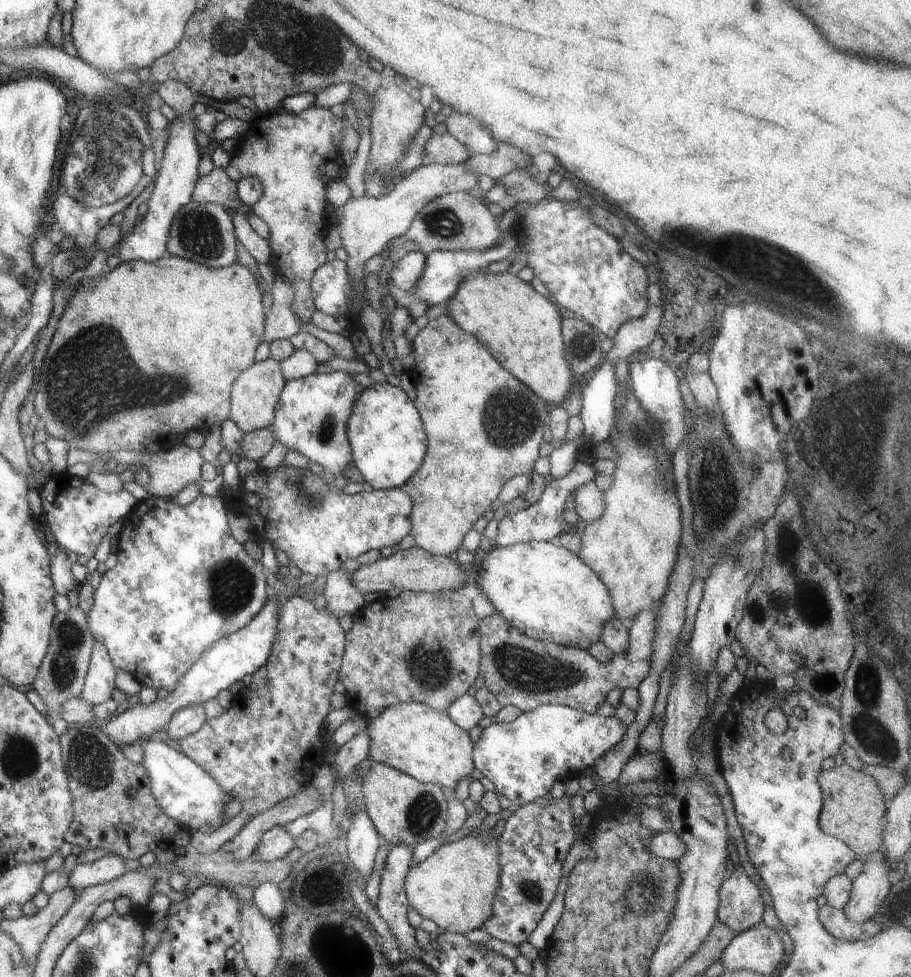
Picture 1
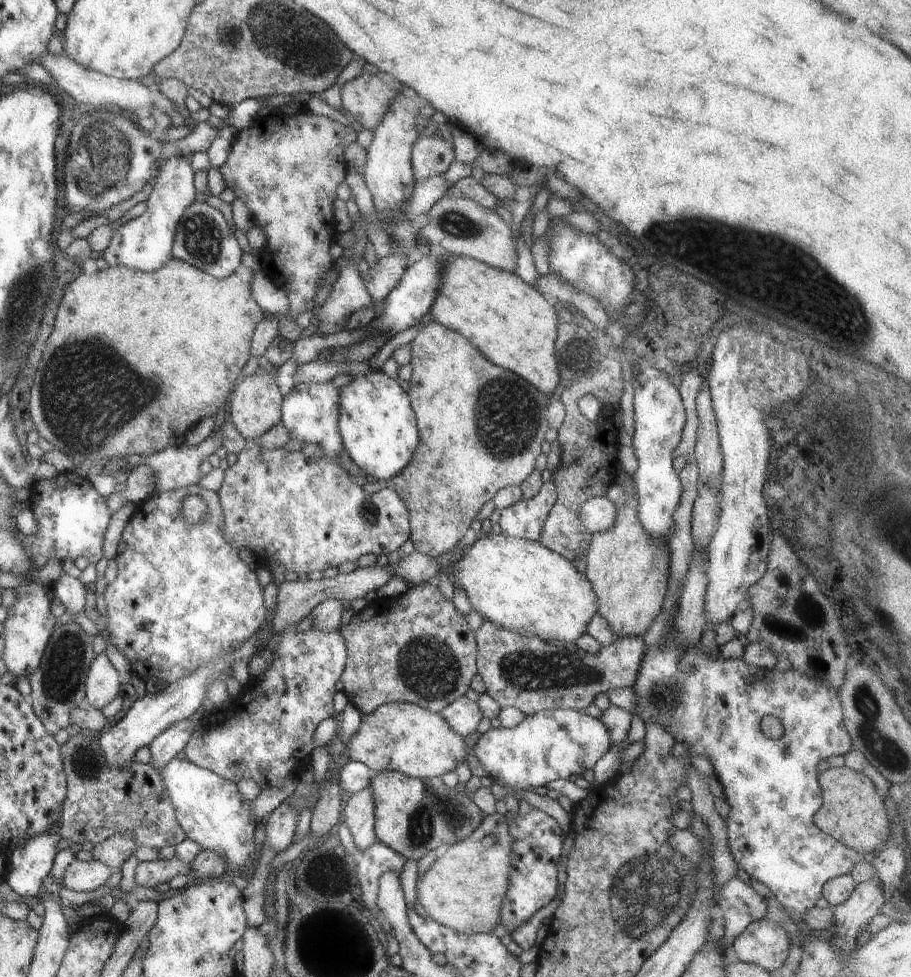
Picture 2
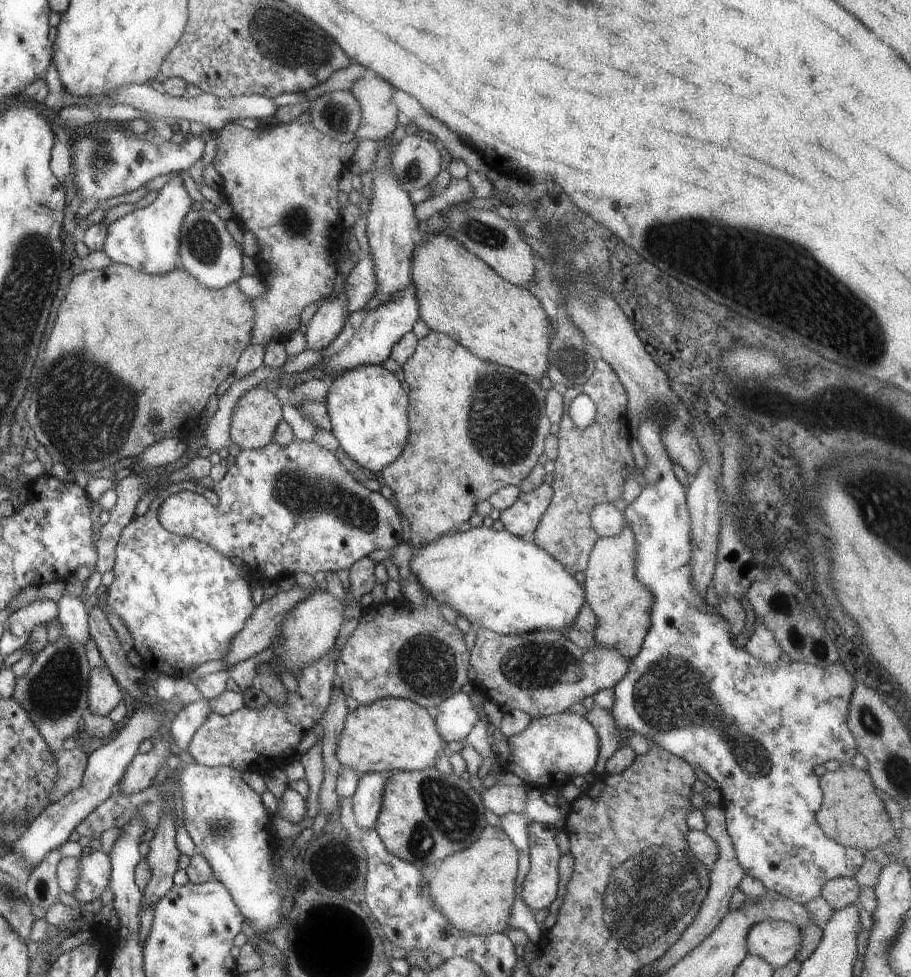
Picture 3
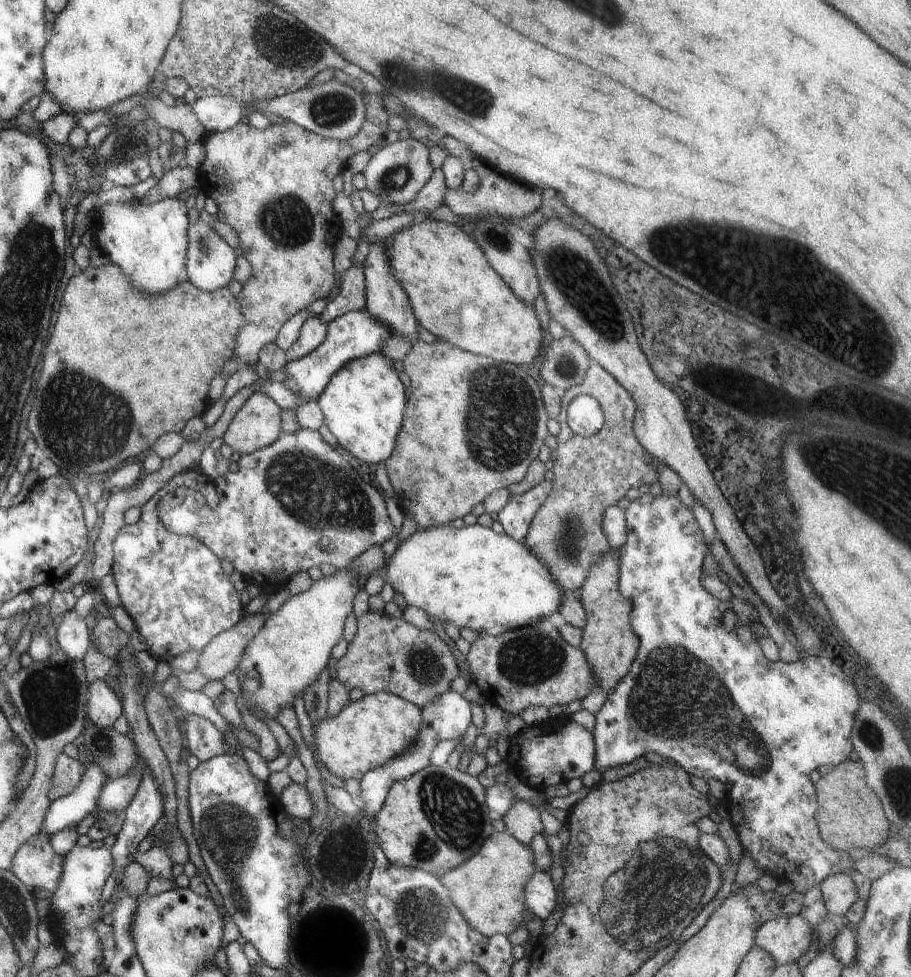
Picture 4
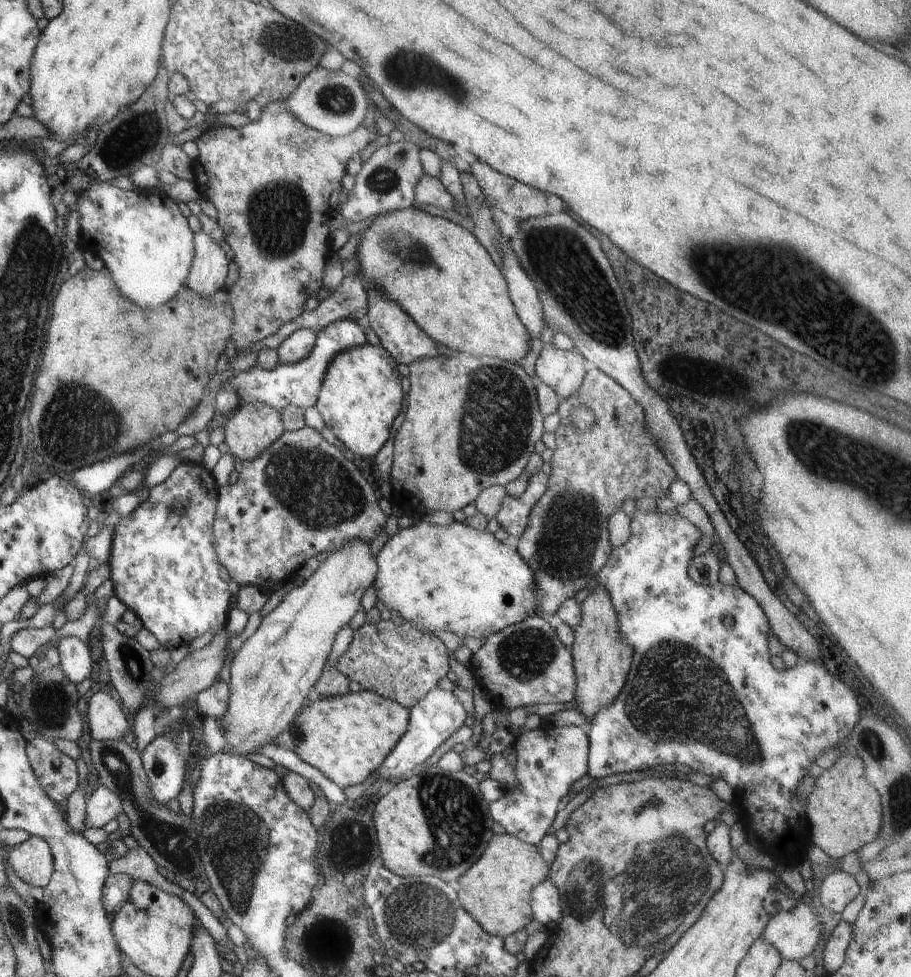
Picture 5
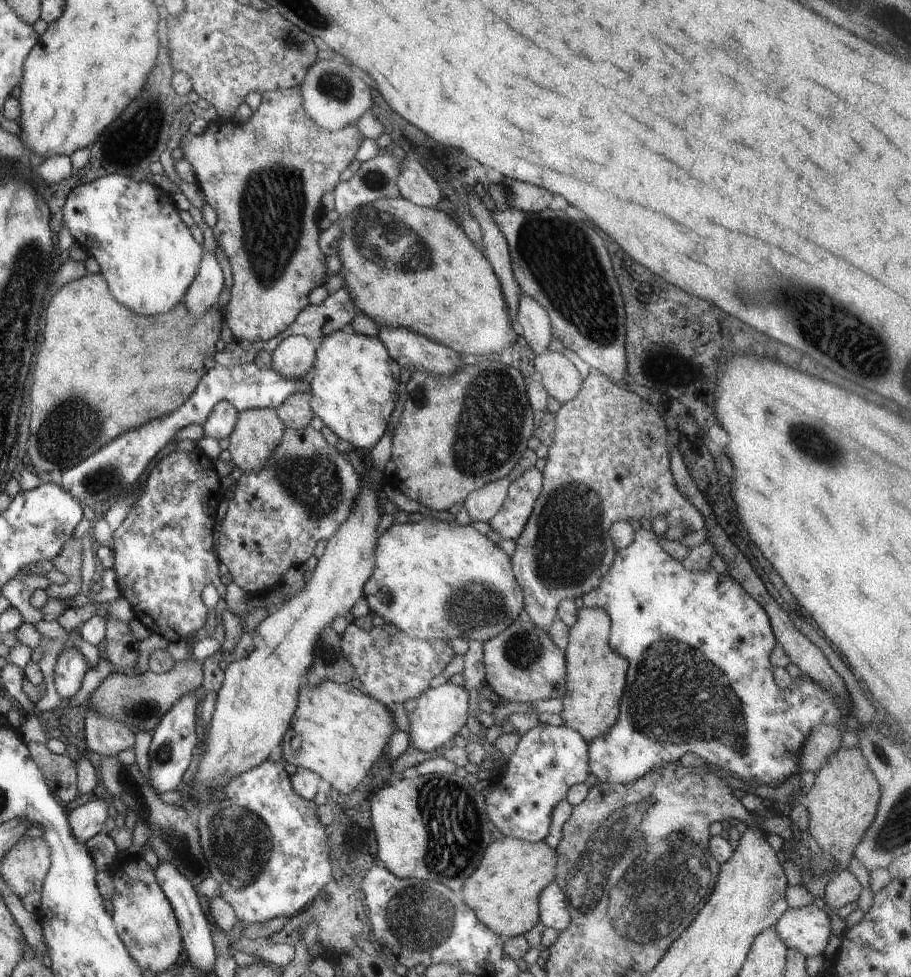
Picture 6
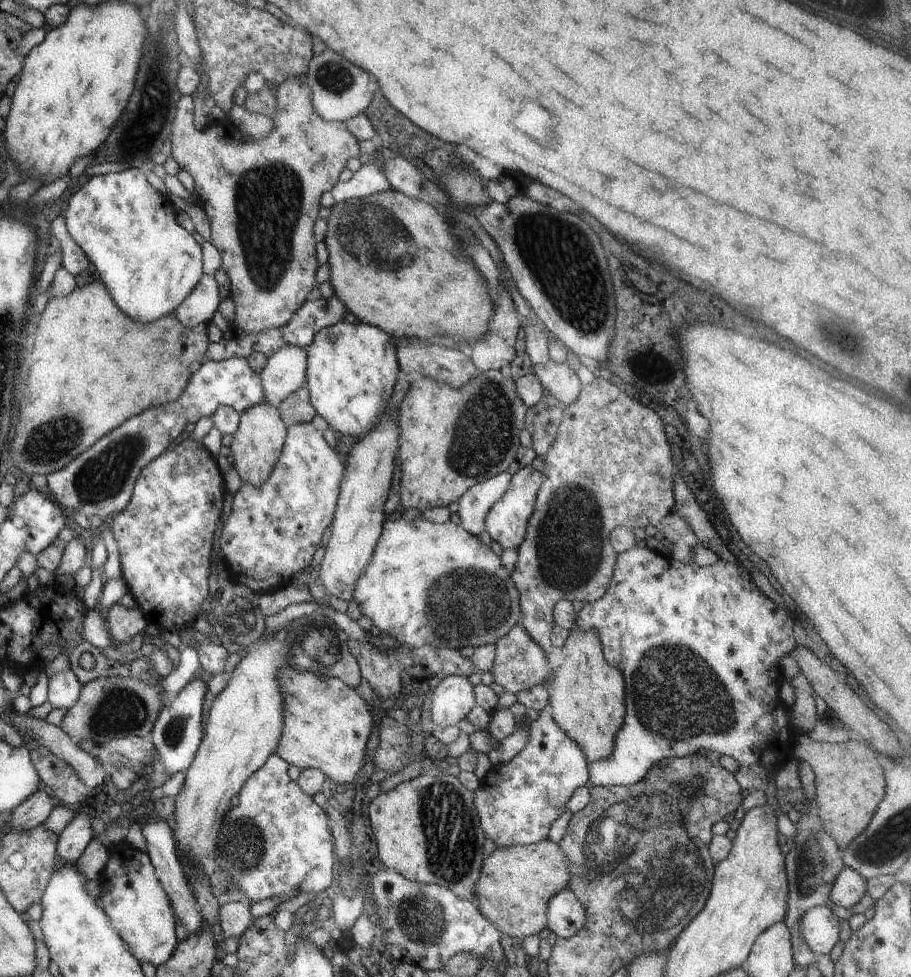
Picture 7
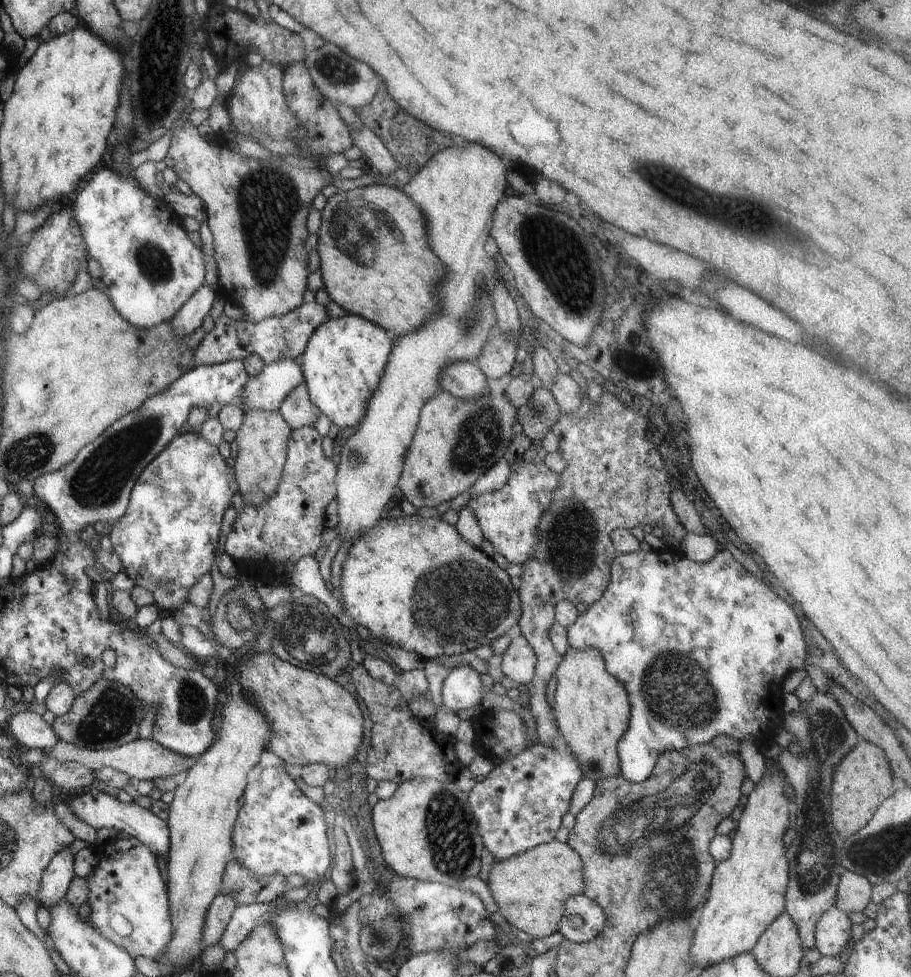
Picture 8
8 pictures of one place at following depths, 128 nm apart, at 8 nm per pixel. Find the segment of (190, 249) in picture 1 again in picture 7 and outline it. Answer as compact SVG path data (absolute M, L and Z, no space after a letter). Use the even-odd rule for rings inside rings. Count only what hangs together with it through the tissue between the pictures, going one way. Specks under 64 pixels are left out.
M203 273L190 295L176 308L174 315L188 328L211 321L220 304L218 284L214 276Z

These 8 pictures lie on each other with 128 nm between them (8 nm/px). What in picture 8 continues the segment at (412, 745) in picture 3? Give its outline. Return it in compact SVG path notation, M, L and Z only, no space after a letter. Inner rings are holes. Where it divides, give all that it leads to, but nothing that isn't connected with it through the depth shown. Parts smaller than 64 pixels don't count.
M271 651L243 657L239 664L239 675L236 687L249 702L266 718L271 726L271 738L267 742L266 750L280 757L285 764L305 765L323 763L335 772L336 768L345 767L355 758L357 749L362 742L363 726L362 712L356 698L334 680L325 675L315 674L313 671L289 664L281 660Z

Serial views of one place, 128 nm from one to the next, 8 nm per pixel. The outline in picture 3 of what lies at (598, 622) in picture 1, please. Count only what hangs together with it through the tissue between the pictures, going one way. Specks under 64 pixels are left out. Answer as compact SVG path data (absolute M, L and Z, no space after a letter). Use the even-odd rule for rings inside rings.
M484 525L466 531L440 535L413 552L411 571L420 589L427 592L438 605L448 604L458 614L477 627L501 635L566 630L585 602L585 592L573 576L564 570L558 559L538 548L530 538L513 535L503 529L496 531Z

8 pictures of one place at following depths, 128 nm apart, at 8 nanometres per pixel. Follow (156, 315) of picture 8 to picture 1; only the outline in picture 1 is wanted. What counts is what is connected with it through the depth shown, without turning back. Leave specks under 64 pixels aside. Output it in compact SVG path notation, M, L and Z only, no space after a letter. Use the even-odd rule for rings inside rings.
M192 112L178 115L175 120L169 122L166 131L169 133L169 138L162 156L160 169L153 180L154 189L147 203L149 209L142 216L142 221L135 224L133 231L127 233L126 238L121 239L119 243L119 258L122 262L154 262L167 254L170 227L176 213L182 206L191 201L195 184L200 178L198 162L202 157L202 147L196 142L198 128L194 123Z

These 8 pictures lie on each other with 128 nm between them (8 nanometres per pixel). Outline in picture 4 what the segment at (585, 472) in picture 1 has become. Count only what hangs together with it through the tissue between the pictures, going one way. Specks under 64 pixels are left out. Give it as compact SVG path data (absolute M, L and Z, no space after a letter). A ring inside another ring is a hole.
M544 479L522 494L509 496L509 501L498 513L498 518L506 533L514 540L524 540L534 515L548 498L552 487L553 481Z

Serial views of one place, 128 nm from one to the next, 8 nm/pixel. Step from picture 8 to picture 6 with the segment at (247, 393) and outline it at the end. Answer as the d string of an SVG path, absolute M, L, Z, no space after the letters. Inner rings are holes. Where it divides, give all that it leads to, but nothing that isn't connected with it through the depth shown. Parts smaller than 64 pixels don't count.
M303 335L288 336L272 353L272 368L288 378L311 375L318 343Z

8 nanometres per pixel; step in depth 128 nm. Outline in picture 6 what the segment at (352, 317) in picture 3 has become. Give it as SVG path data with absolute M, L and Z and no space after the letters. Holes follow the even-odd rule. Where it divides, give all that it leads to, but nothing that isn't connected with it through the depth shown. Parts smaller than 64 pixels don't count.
M216 363L212 370L206 372L202 380L198 382L196 390L186 402L172 414L164 418L150 420L148 424L128 430L126 434L120 434L112 442L92 454L86 460L82 460L76 466L62 471L62 482L60 486L70 492L80 504L89 506L98 511L102 502L117 495L123 495L125 489L131 484L136 484L136 480L142 476L148 464L161 450L174 439L174 434L190 424L204 425L208 419L212 408L220 400L228 400L232 406L240 413L242 410L255 408L277 408L288 399L290 394L300 392L309 394L311 375L302 376L294 380L288 376L282 376L280 372L272 369L258 368L256 364L235 364L226 368Z

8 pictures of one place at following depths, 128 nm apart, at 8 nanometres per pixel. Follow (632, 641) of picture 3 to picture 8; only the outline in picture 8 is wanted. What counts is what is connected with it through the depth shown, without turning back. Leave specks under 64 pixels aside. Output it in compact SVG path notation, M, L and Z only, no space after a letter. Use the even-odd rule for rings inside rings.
M569 650L556 668L558 687L554 696L553 714L566 746L579 761L584 779L620 775L618 744L629 728L631 709L625 687L610 674L598 650Z

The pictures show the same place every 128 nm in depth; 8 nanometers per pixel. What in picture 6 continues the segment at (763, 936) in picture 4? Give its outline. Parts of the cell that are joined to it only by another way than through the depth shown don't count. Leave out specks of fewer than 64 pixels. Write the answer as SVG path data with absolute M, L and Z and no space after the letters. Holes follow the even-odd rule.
M813 903L804 908L788 909L776 922L774 930L787 950L796 950L807 959L825 952L831 922L828 914Z

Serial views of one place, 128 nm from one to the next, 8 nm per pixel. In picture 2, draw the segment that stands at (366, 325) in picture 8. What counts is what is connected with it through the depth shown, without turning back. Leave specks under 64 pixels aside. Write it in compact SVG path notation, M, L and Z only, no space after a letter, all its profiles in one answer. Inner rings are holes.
M382 370L356 375L339 389L338 428L344 449L360 468L380 482L391 479L413 457L419 428L409 393Z

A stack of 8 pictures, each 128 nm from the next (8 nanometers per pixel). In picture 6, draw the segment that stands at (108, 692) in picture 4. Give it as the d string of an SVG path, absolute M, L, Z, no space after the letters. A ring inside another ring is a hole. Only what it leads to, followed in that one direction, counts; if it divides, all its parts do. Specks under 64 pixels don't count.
M92 708L88 710L84 734L88 748L100 756L119 754L127 748L134 749L136 742L135 735L126 724L114 718L104 718Z

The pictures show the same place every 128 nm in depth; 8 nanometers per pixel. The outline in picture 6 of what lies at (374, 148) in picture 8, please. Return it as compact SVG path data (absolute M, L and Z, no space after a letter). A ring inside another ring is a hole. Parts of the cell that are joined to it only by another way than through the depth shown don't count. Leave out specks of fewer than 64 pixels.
M403 158L400 164L402 172L396 180L400 193L405 200L420 207L436 207L446 196L441 191L435 178L419 162L410 162Z

